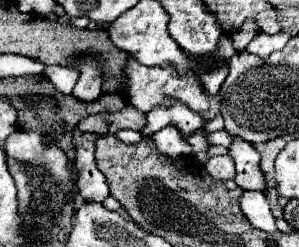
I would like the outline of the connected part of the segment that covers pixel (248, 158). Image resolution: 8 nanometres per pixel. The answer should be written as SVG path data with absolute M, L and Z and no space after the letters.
M233 138L229 156L233 156L237 166L235 182L241 184L243 190L265 190L265 176L259 166L261 156L251 144L245 144L243 140Z

